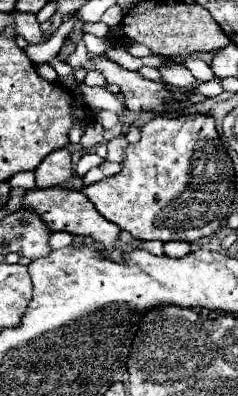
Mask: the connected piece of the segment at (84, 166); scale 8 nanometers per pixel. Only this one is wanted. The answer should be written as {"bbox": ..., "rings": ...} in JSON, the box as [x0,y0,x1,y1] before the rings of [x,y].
{"bbox":[76,153,106,177],"rings":[[[86,153],[86,155],[82,155],[82,159],[80,159],[78,165],[76,165],[76,173],[78,173],[80,177],[84,177],[92,167],[100,167],[104,161],[106,161],[106,159],[102,159],[102,157],[96,155],[96,153]]]}

